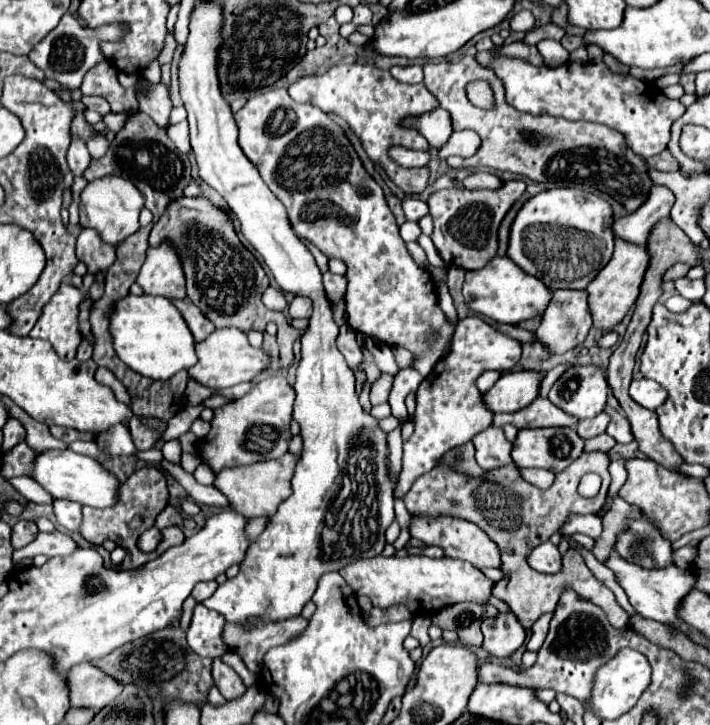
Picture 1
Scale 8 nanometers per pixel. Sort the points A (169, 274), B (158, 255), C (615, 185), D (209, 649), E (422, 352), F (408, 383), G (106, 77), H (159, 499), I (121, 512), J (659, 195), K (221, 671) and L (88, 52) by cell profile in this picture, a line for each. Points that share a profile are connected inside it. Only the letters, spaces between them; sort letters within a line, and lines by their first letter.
A B
C
D
E
F
G
H I
J
K
L

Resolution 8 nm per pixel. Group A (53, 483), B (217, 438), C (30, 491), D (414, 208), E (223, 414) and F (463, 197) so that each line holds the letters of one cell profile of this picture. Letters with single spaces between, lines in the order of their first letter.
A
B E
C
D
F

